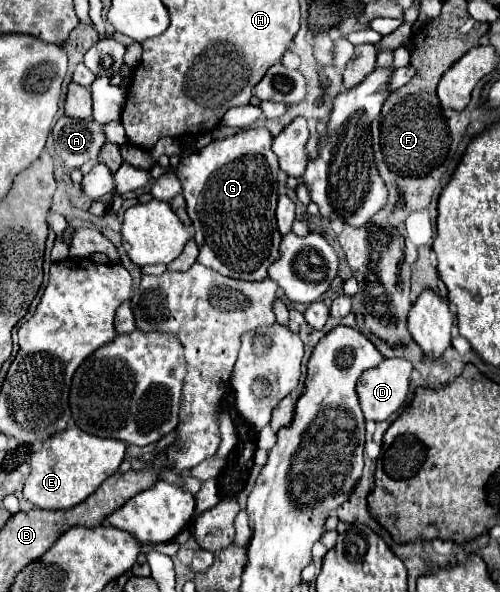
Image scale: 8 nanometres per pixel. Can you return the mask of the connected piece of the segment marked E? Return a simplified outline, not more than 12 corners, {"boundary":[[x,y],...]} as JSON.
{"boundary":[[67,428],[31,456],[23,496],[65,510],[125,458],[121,440]]}

